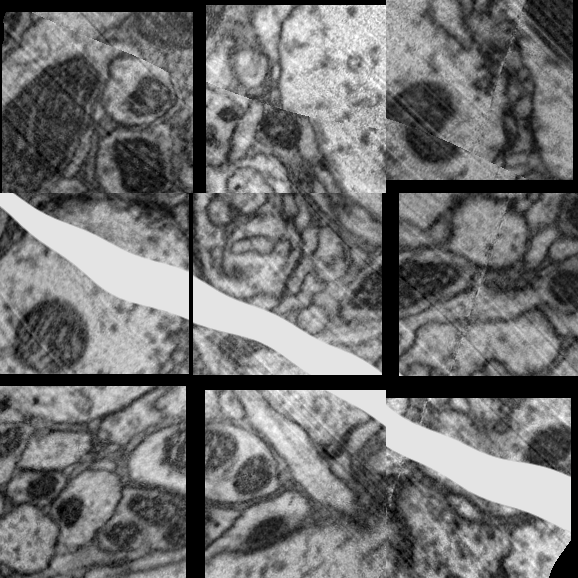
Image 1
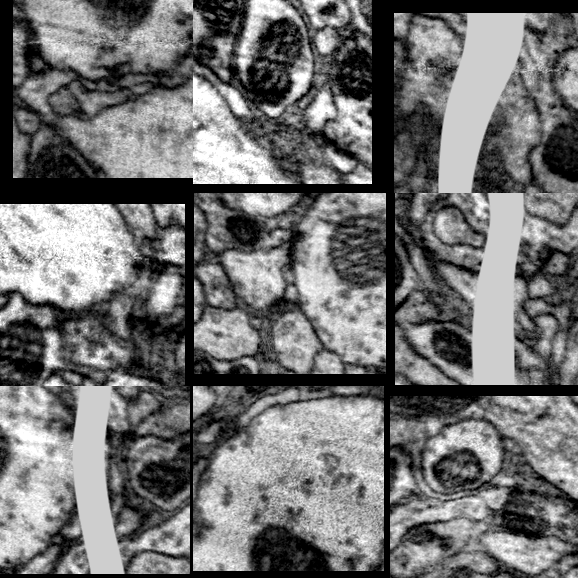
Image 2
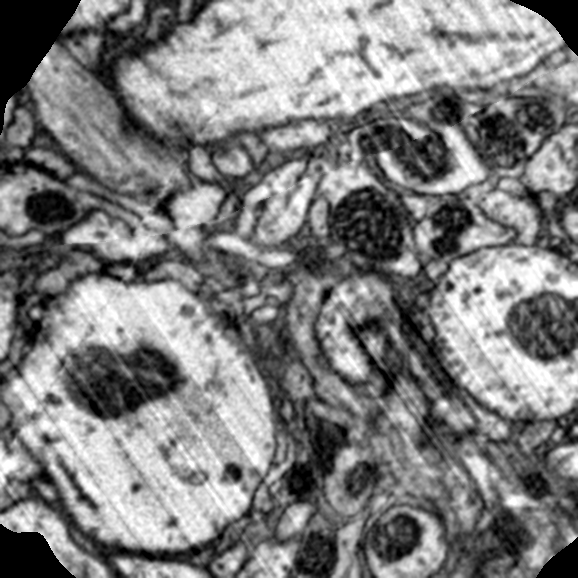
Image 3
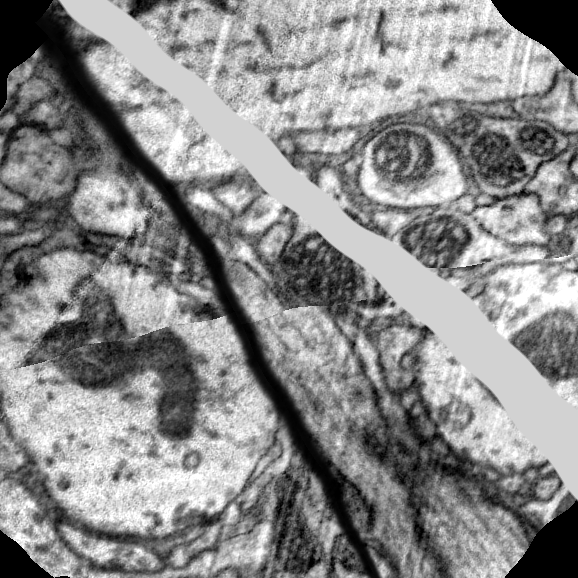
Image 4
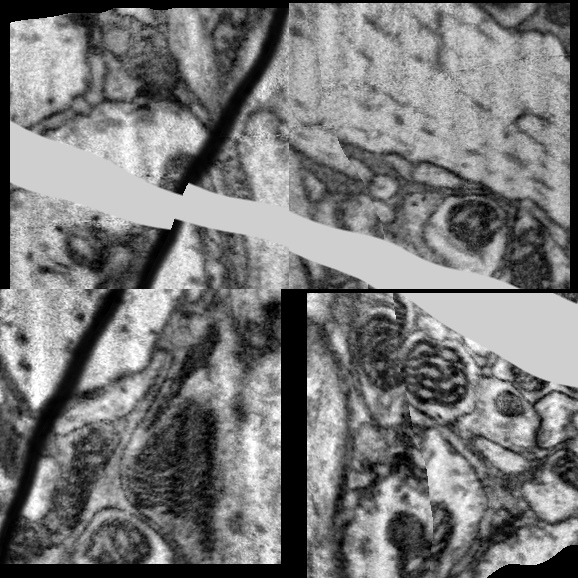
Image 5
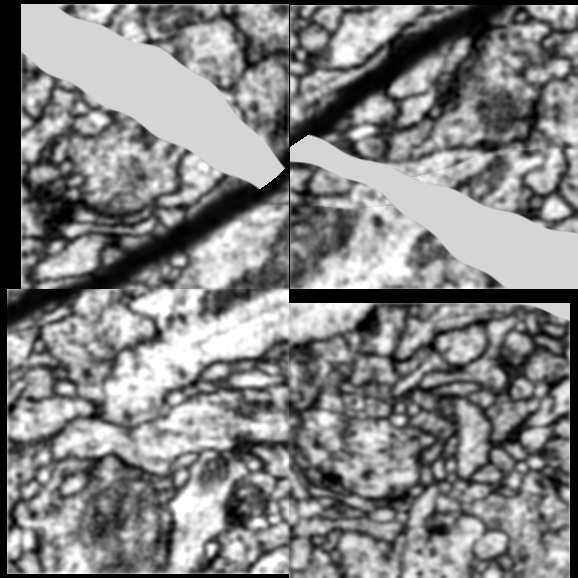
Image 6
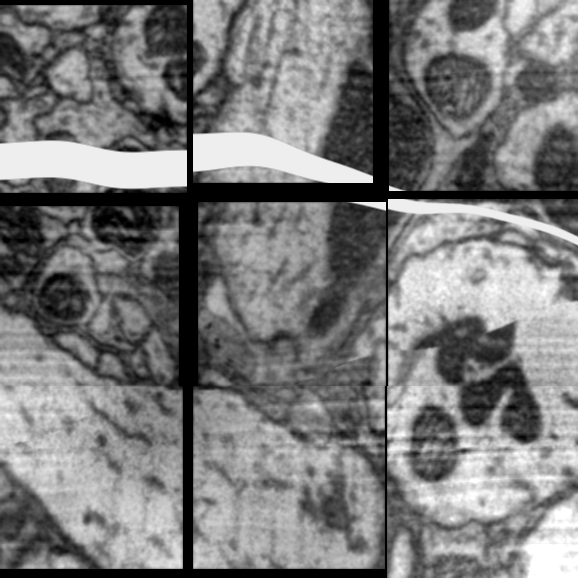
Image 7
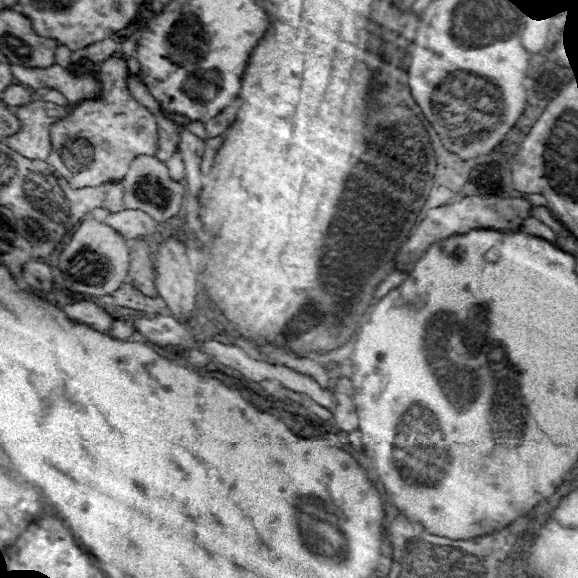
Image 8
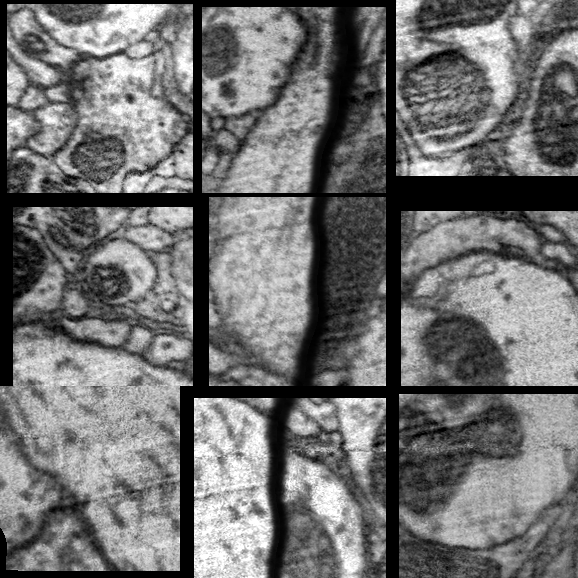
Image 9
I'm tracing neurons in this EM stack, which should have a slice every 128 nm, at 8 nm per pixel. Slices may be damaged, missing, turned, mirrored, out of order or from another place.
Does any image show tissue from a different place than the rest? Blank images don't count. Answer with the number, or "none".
6

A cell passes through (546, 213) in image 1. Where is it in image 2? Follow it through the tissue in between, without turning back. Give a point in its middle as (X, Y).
(92, 103)

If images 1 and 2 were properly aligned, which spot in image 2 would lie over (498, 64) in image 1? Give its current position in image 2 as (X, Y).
(178, 38)

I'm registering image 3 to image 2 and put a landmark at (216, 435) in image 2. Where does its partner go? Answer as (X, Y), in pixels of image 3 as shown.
(276, 396)

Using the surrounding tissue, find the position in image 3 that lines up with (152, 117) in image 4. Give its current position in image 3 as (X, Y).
(165, 106)

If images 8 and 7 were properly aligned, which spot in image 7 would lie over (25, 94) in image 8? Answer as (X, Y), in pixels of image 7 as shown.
(6, 85)

